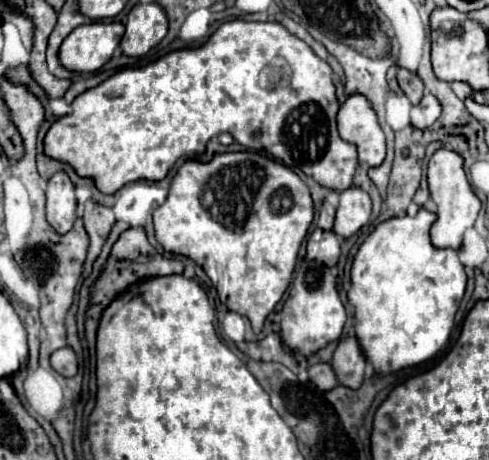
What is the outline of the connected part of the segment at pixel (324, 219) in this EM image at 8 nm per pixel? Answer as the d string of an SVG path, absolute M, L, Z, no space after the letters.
M325 201L323 207L321 207L321 213L319 213L317 227L323 229L323 231L331 231L333 229L333 219L335 219L335 207Z

